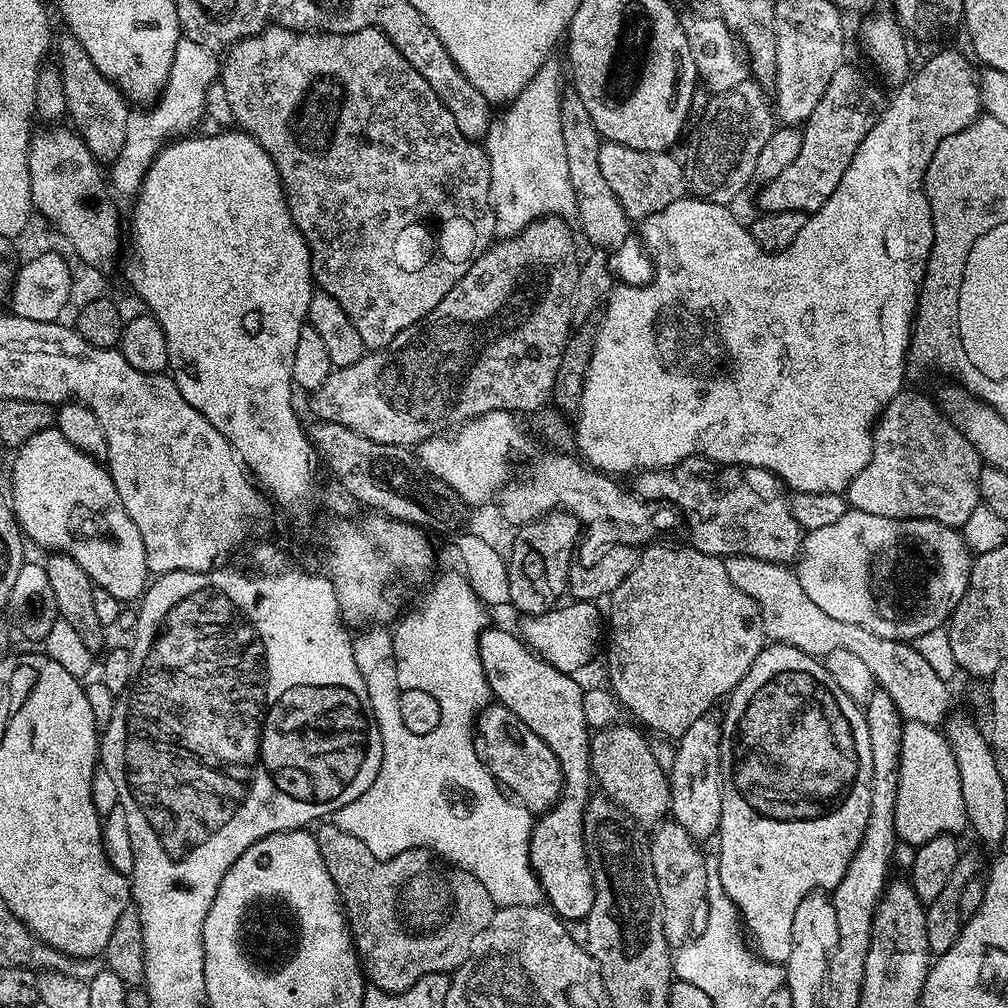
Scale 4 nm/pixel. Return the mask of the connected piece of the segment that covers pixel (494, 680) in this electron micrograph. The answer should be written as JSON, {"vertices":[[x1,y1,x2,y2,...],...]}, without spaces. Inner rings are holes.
{"vertices":[[488,626,479,633,478,643,480,665,488,683,489,693,499,703,514,710,514,714,518,714,518,718,522,718,522,722,526,722,526,726,530,726,530,730,534,730,534,734,538,734,538,738,542,738,542,742,550,746,554,758,558,758,558,766,564,779,560,799,557,800,556,805,549,808,532,825,532,837,528,843,528,857,532,863,532,871,535,872,540,888,544,892,547,907,551,908,561,920,587,921,590,906,594,906,594,878,590,874,584,845,584,807,588,804,590,793,593,791,591,788,594,788,594,777,588,749,590,729,586,722,586,714,582,711,584,688,576,681,575,675,556,670,554,666,547,664,542,657,536,655,515,631,507,632,504,628]]}

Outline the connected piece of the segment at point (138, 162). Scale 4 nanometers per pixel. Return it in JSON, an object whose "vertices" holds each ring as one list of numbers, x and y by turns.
{"vertices":[[181,38,176,44,176,57,172,60,172,69,168,81,164,83,162,95,154,106,140,110,128,117,128,133,124,151,111,165,112,180,118,187,124,188,128,198,135,197,140,184,148,173,148,166,153,156,169,142,184,138,193,131,192,128,204,116,204,107,208,104,208,91,217,83,220,75,221,61,212,61,213,49,198,46,198,42]]}

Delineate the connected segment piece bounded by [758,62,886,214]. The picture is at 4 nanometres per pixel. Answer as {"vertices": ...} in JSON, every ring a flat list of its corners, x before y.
{"vertices":[[845,62,834,70,830,78,830,86,826,86,826,94,818,106,814,106,814,114,802,125,802,147,798,154,778,178,767,181,760,192,760,212,781,212,794,210,811,214,824,205,838,190,838,182,842,182,842,174,846,174,846,166,858,154,858,146,862,146,862,138,874,130,874,122,878,122,883,112,886,96,883,96,851,62]]}

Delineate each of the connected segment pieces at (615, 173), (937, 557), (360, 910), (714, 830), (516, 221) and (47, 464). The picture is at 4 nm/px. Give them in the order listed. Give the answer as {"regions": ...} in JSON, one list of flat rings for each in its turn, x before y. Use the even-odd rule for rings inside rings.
{"regions":[[[605,141,600,145,599,165,624,213,634,222,664,210,671,202,683,199,687,193,684,167,677,157,675,159,668,152,633,150,620,143]],[[852,508,838,518,838,522,831,523,830,526,821,526,818,530,807,533,800,541,800,554,794,564,794,571,802,590,806,590,806,595,815,602,825,614,830,614,830,618,838,618,838,622,851,622,854,626,862,626,862,630,870,630,878,638,890,638,891,640,903,640,914,642,922,634,930,630,941,627,951,617,958,602,966,594,968,589,968,579,972,573,972,562,974,556,964,537,951,524,939,524,933,520,899,520,890,518,882,514,866,514,862,510]],[[330,822,321,823,314,835,318,850,322,850,322,862,326,862,326,870,330,870,330,878,334,878,334,886,344,904,344,917,352,931,352,943,371,987,399,994,430,974,451,974,467,962,476,940,482,930,490,926,490,918,497,910,486,886,482,886,472,872,441,862,426,848,411,848,388,860,379,860,366,850,364,843,354,838,354,834]],[[705,714,690,722,690,726,678,737,680,744,672,756,672,768,667,769,668,789,670,790,670,816,680,824,693,840,704,842,707,836,716,836,720,831,722,818,722,786,720,785,720,720]],[[546,62,530,78,527,86,495,117,484,135,482,147,490,162,490,194,496,215,496,236,517,236,528,224,544,216,572,218,576,215,576,195,570,186,570,170,566,167,566,146,562,142,562,114,560,113,560,68]],[[56,426,34,434,13,456,10,503,25,537,40,548,49,548,49,553,74,558,95,587,109,591,118,601,139,601,150,583,146,546,142,546,142,534,138,534,138,526,134,526,122,498,118,498,107,467,68,442]]]}

